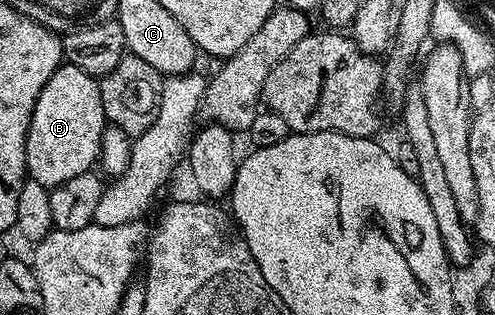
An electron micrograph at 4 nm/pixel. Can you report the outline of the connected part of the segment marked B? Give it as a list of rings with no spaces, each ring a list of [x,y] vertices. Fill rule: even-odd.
[[[62,63],[53,72],[51,79],[47,79],[43,91],[39,91],[39,99],[33,108],[25,140],[26,174],[50,190],[57,185],[67,183],[67,179],[75,179],[75,175],[90,172],[98,164],[101,155],[101,140],[106,127],[107,122],[98,78],[87,75],[87,71],[79,71],[79,67]]]

